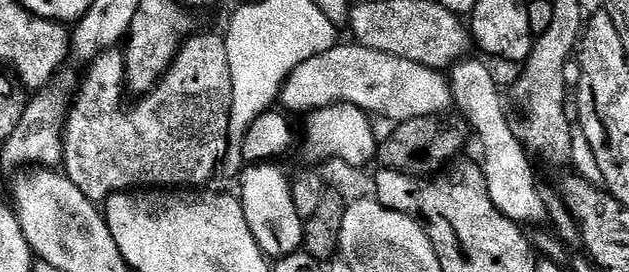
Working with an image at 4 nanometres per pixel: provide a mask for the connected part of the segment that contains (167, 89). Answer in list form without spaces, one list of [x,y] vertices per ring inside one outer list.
[[[201,33],[188,38],[177,53],[177,60],[168,69],[152,93],[146,93],[134,109],[125,106],[127,82],[125,55],[121,51],[101,54],[88,66],[89,74],[72,102],[65,118],[66,177],[94,203],[104,203],[111,195],[136,190],[138,187],[201,187],[204,181],[218,176],[228,143],[228,116],[231,112],[231,74],[227,63],[224,36]]]

